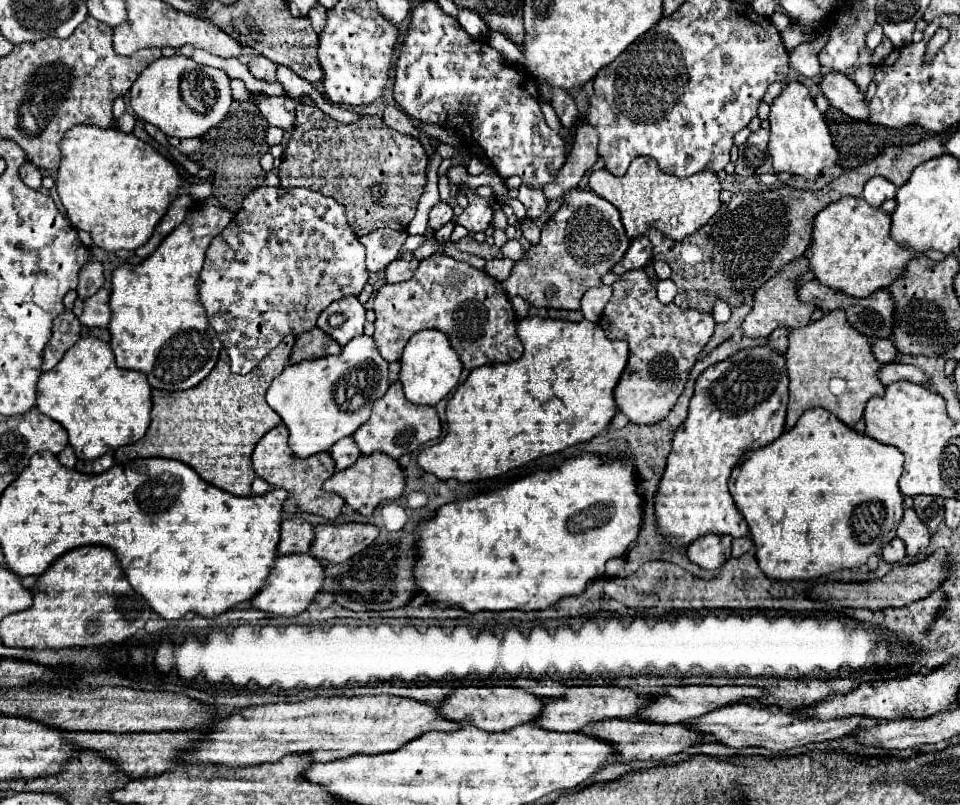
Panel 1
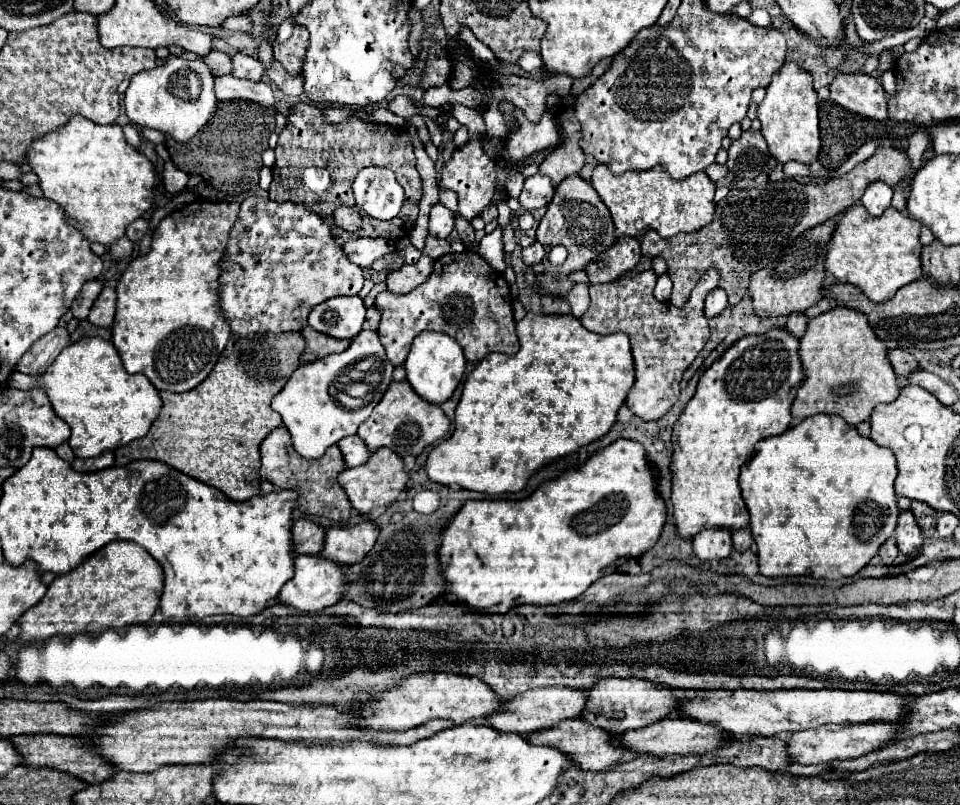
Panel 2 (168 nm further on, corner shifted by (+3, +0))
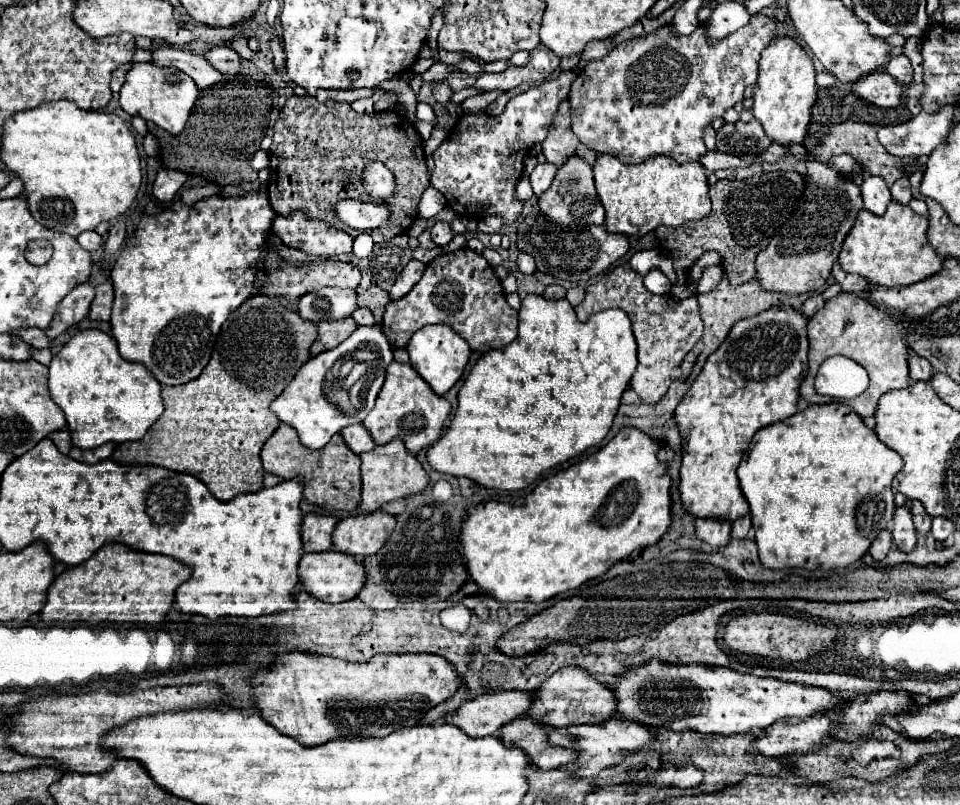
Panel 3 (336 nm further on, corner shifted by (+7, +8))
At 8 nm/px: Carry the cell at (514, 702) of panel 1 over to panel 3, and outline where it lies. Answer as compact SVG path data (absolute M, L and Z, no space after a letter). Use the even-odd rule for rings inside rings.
M288 653L270 671L262 671L252 681L256 685L256 705L264 721L272 723L280 733L298 739L302 745L322 745L332 739L358 739L358 737L386 737L398 729L418 725L430 707L454 697L464 683L456 667L440 655L378 655L368 663L348 663L342 659Z

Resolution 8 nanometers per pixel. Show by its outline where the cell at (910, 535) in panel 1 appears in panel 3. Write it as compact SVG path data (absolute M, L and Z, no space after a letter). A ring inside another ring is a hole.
M896 507L894 523L892 523L892 537L900 551L908 553L916 545L916 529L912 523L912 513L908 507Z

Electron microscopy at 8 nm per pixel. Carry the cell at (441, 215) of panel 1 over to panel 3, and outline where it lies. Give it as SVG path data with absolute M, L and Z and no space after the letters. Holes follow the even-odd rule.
M436 221L436 223L430 227L430 235L432 235L432 241L434 241L438 247L450 243L450 239L454 237L454 235L452 235L452 229L450 229L450 225L448 225L446 221Z

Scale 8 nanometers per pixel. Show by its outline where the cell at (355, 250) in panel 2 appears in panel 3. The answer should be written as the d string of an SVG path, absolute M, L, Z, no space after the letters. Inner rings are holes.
M302 213L290 217L276 217L274 227L276 235L290 247L298 247L312 255L336 257L352 251L354 239L334 227L328 227L320 221L310 221Z

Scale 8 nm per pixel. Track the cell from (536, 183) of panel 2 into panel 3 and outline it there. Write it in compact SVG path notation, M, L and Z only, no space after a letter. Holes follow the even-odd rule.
M540 163L540 165L534 167L534 171L530 175L530 183L532 183L536 197L540 197L552 185L556 171L558 171L558 167L554 167L552 163Z

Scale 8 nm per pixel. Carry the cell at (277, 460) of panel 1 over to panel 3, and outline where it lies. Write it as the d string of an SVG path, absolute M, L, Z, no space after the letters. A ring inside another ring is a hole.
M282 423L262 447L260 459L266 473L274 473L280 479L302 477L304 499L326 511L354 511L360 503L360 457L348 449L340 433L334 435L326 447L312 451L298 441L298 435L290 425Z

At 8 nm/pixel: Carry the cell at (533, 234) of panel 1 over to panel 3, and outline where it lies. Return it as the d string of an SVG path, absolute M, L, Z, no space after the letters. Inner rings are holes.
M520 251L516 263L518 263L518 269L520 269L522 273L534 273L534 271L536 271L536 263L534 263L534 257L532 257L530 253L522 253L522 251Z

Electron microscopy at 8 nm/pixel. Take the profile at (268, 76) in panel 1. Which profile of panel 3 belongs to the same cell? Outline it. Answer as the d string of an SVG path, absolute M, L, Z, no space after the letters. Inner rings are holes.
M212 47L210 51L206 51L204 55L214 69L226 73L226 75L236 75L240 71L240 57L234 49L230 47Z

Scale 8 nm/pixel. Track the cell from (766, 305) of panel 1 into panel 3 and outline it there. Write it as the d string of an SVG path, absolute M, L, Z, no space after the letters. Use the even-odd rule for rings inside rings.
M822 161L806 163L806 191L800 199L796 211L780 229L780 233L770 241L770 245L756 257L756 275L760 287L784 295L816 293L826 285L830 269L838 259L844 237L854 225L858 211L862 209L860 187L824 165Z

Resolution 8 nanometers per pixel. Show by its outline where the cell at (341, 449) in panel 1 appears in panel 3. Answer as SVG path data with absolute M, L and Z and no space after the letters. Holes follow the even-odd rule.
M350 425L346 429L340 431L346 445L352 449L352 453L360 455L360 453L366 453L366 451L372 451L376 447L376 443L370 439L368 431L364 429L364 425Z

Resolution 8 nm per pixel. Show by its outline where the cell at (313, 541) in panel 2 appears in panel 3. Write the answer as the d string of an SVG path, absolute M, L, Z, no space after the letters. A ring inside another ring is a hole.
M308 513L302 521L302 543L306 553L320 553L332 547L332 531L334 531L332 515L316 515Z

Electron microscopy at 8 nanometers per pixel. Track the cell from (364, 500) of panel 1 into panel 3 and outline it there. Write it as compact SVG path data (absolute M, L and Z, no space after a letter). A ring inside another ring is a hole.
M392 439L386 445L378 445L378 447L374 447L374 451L362 453L360 459L362 459L360 509L366 513L380 509L380 505L386 501L394 501L394 499L402 499L402 497L410 497L414 493L420 493L428 485L426 471L418 463L418 459L408 453L408 449L404 447L404 443L400 439Z

